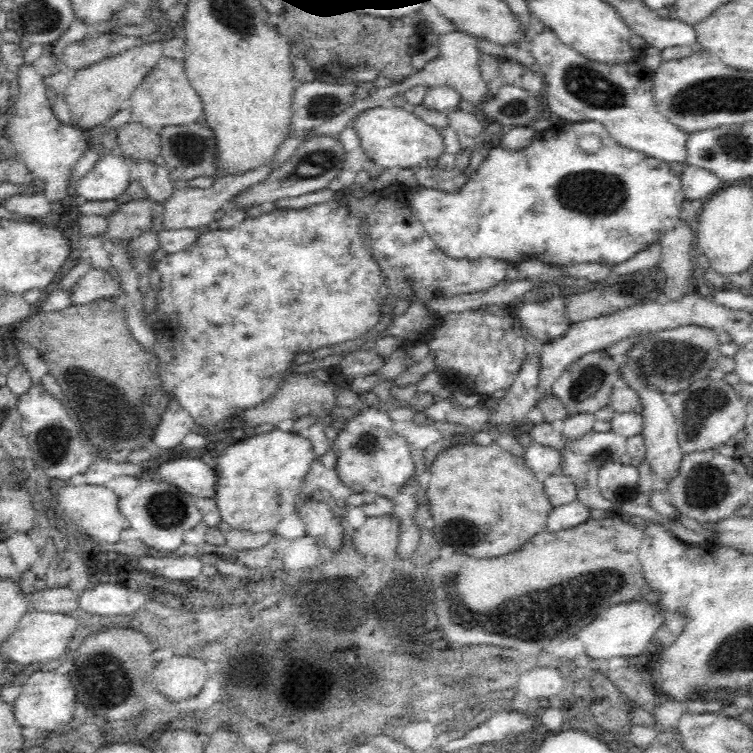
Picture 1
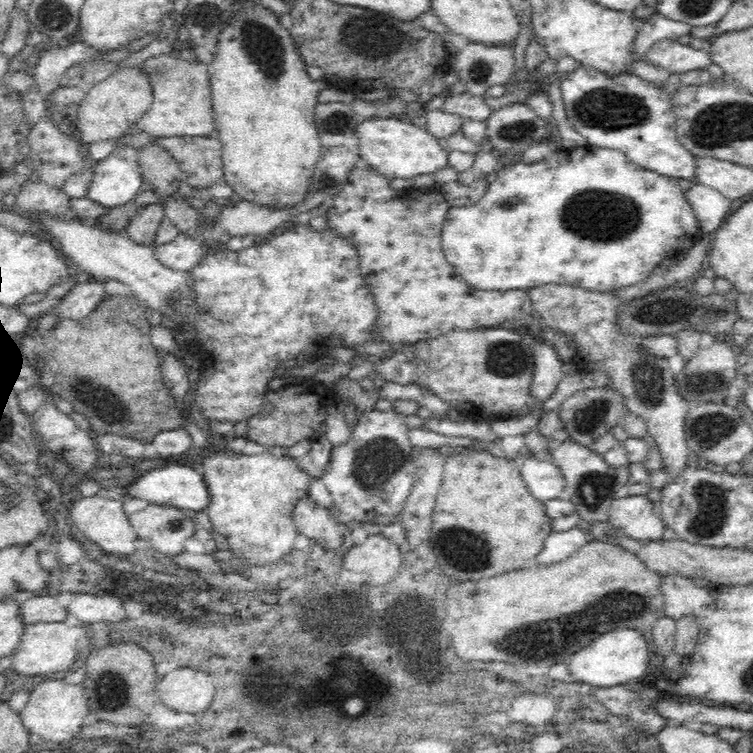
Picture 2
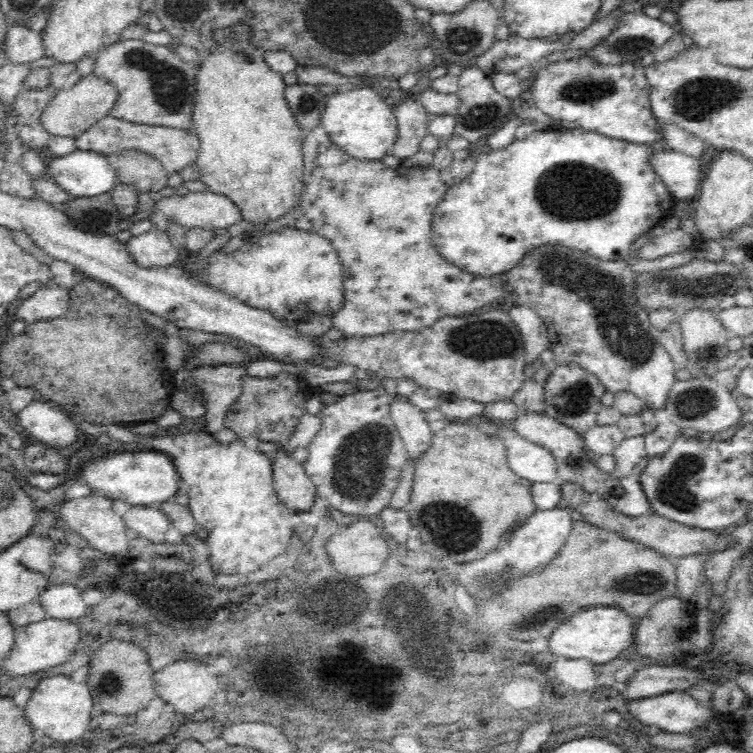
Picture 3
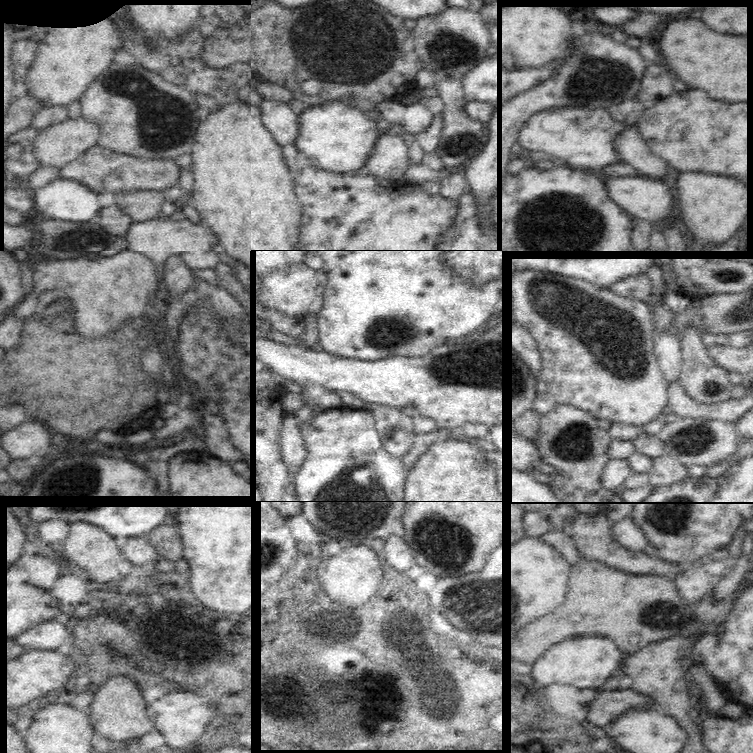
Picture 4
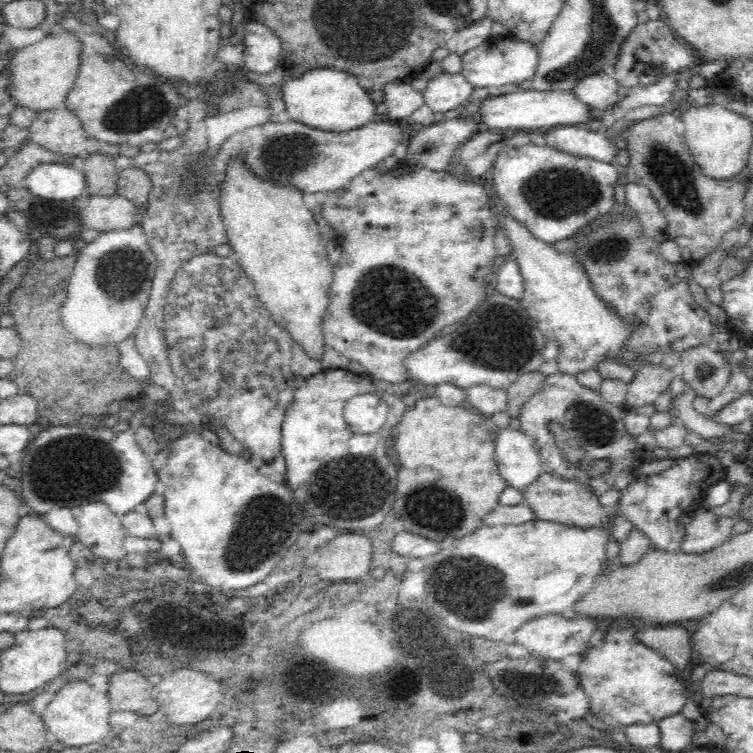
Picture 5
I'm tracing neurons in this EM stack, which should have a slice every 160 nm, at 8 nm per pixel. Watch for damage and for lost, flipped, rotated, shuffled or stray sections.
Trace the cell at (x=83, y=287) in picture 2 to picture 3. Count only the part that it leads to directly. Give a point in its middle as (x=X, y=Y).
(x=50, y=302)

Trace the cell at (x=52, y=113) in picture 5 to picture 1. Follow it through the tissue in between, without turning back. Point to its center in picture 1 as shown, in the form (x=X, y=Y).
(x=96, y=94)

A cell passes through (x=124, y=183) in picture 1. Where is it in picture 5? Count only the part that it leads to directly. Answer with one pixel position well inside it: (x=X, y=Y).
(x=58, y=182)

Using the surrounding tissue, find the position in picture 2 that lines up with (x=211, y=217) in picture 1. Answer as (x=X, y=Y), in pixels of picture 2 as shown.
(x=228, y=229)

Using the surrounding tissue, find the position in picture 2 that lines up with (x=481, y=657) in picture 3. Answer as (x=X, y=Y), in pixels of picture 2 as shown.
(x=485, y=677)

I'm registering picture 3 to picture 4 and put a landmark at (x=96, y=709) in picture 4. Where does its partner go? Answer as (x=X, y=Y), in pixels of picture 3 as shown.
(x=102, y=683)

